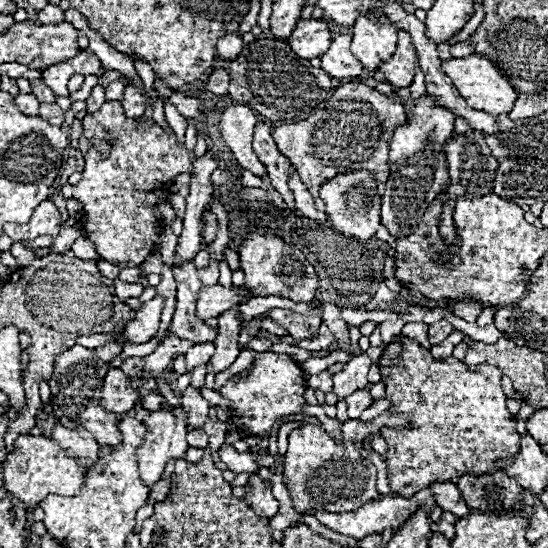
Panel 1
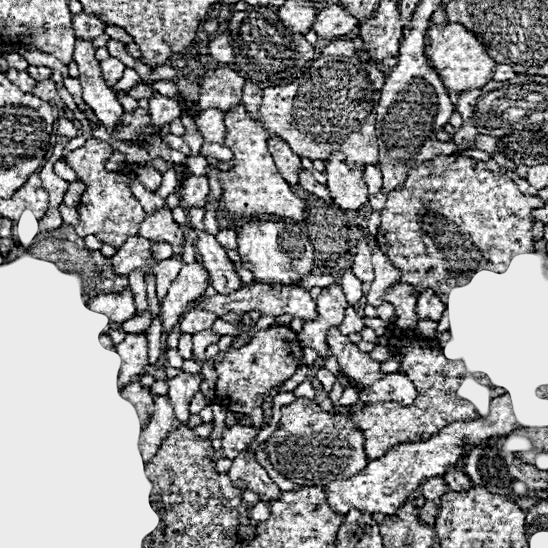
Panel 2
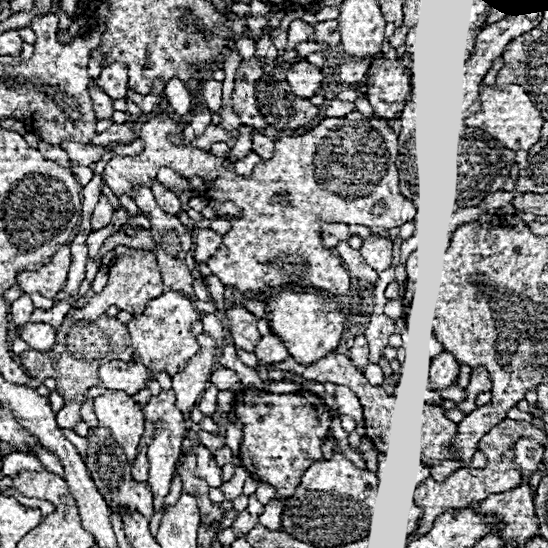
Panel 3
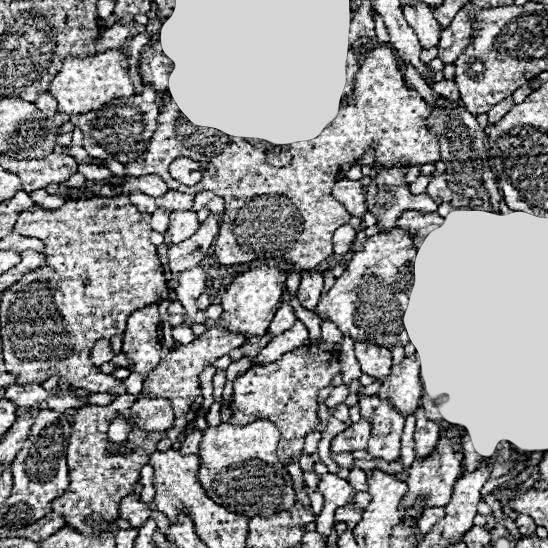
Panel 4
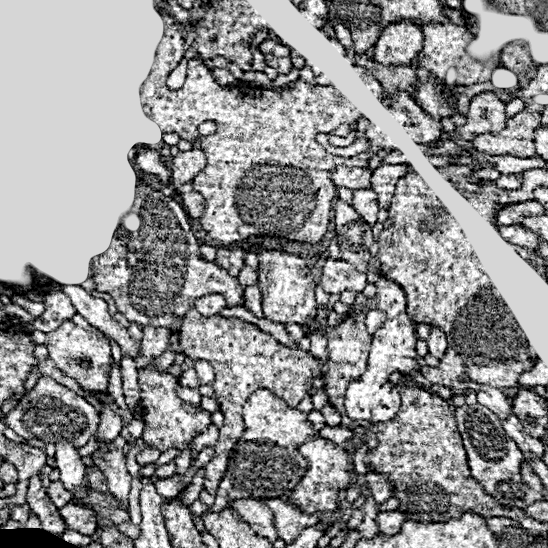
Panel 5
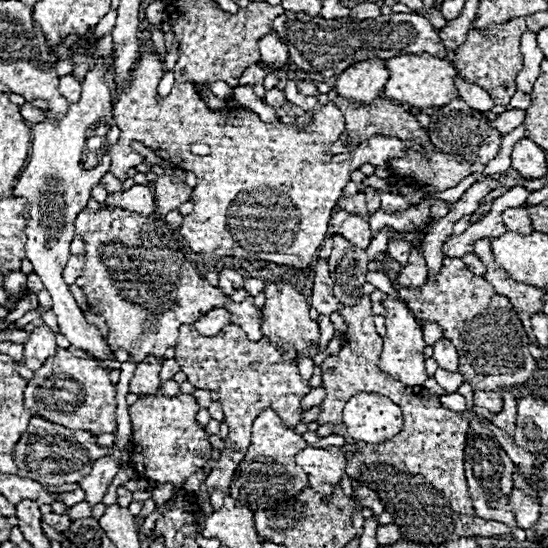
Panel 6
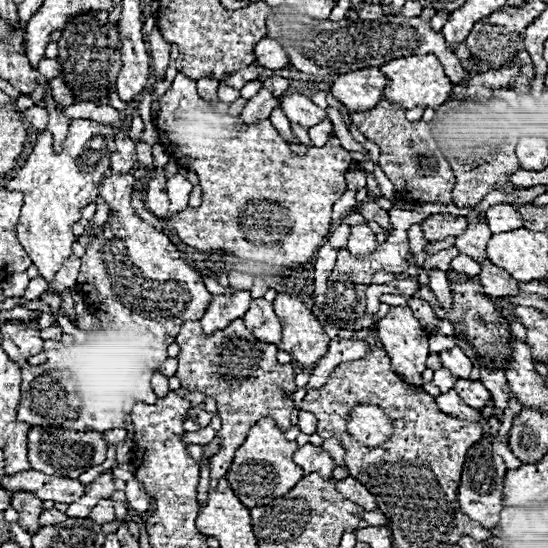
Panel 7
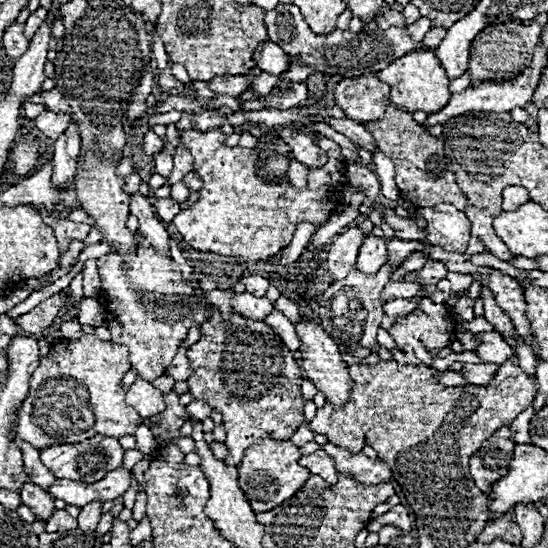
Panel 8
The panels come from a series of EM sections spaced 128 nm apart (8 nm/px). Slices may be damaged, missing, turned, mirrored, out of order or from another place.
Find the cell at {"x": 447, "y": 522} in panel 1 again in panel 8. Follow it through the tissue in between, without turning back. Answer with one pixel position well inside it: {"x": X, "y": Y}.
{"x": 367, "y": 471}

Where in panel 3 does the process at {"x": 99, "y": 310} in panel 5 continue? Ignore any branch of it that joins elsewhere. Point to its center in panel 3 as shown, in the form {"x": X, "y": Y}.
{"x": 170, "y": 429}

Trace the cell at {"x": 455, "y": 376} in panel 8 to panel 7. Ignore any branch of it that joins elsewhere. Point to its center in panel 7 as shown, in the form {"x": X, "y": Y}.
{"x": 452, "y": 403}

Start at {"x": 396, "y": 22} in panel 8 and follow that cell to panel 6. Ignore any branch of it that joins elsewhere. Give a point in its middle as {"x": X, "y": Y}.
{"x": 370, "y": 10}

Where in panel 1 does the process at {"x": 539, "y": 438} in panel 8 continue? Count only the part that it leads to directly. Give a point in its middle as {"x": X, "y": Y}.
{"x": 545, "y": 425}

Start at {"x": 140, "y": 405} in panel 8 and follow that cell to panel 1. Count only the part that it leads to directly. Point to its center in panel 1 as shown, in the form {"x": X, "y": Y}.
{"x": 212, "y": 300}

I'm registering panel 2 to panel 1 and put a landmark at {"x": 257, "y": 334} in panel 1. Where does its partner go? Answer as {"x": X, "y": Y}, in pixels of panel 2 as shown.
{"x": 248, "y": 305}

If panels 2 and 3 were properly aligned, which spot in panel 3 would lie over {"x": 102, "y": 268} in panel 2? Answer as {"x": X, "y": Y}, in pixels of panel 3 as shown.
{"x": 128, "y": 337}

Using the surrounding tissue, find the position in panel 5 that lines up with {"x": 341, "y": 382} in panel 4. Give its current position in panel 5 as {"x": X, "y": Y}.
{"x": 186, "y": 358}

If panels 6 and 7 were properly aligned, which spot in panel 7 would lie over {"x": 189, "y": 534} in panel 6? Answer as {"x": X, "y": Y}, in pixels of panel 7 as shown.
{"x": 186, "y": 536}

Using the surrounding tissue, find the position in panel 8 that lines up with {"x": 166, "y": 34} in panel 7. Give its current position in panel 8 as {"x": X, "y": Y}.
{"x": 173, "y": 41}

